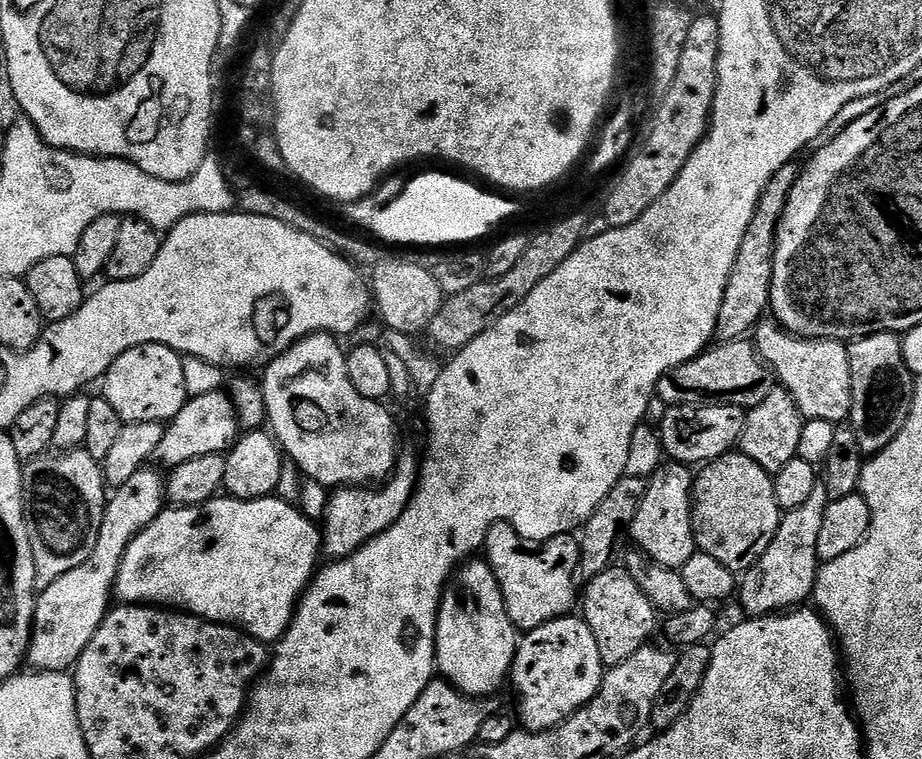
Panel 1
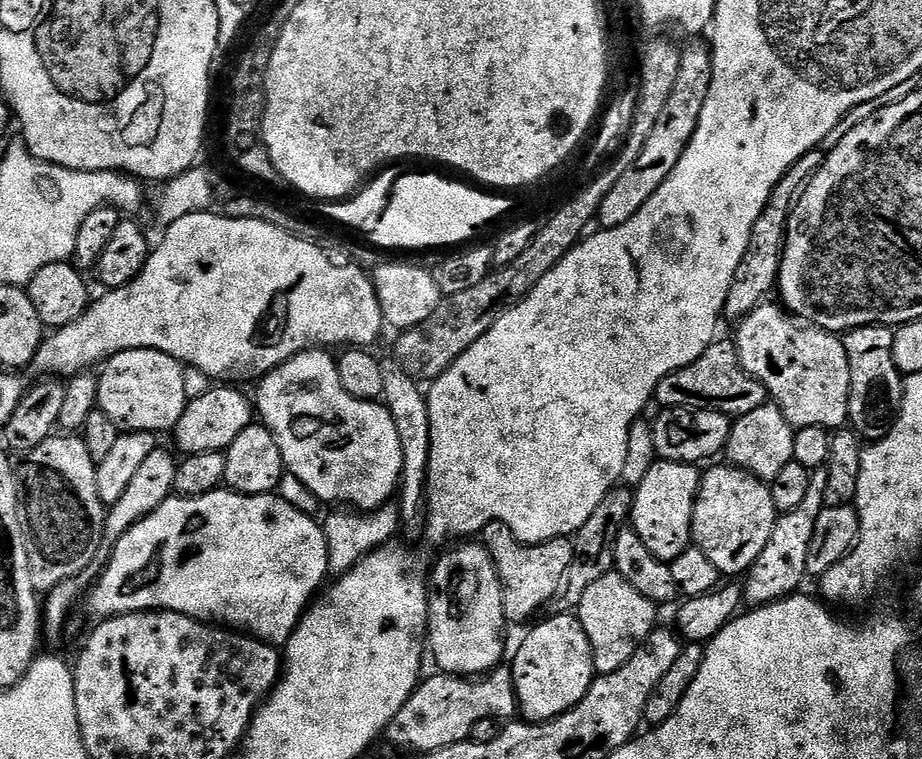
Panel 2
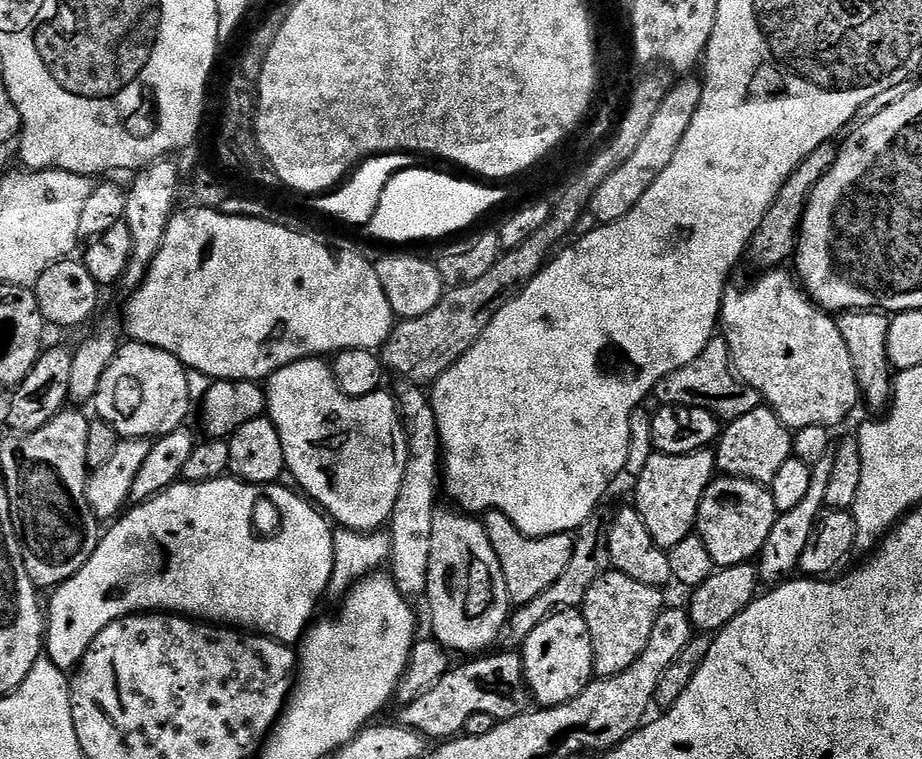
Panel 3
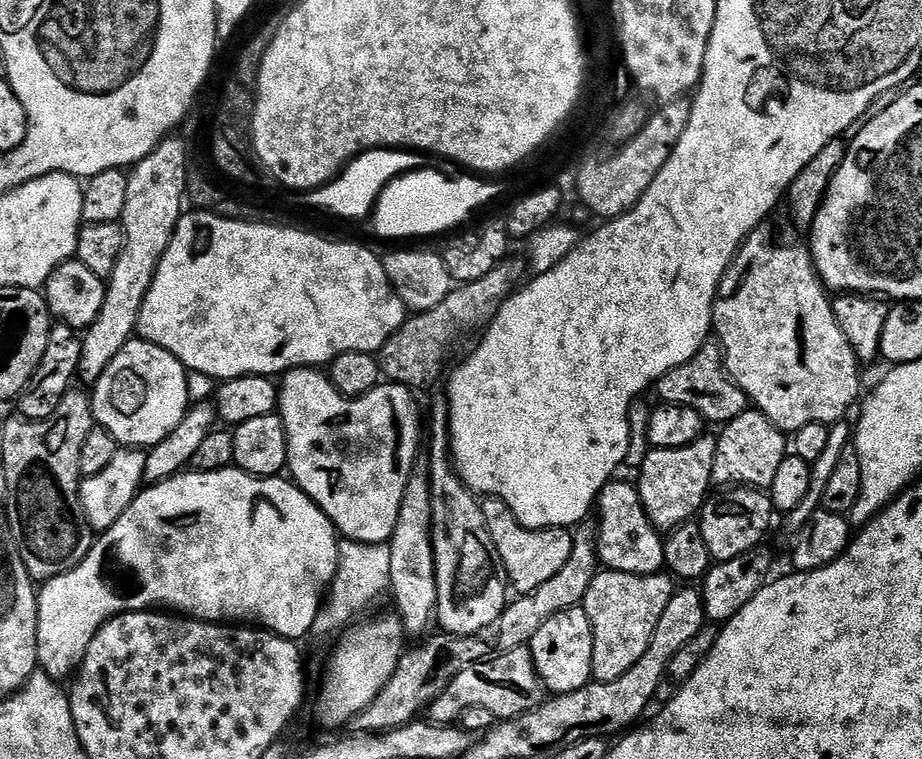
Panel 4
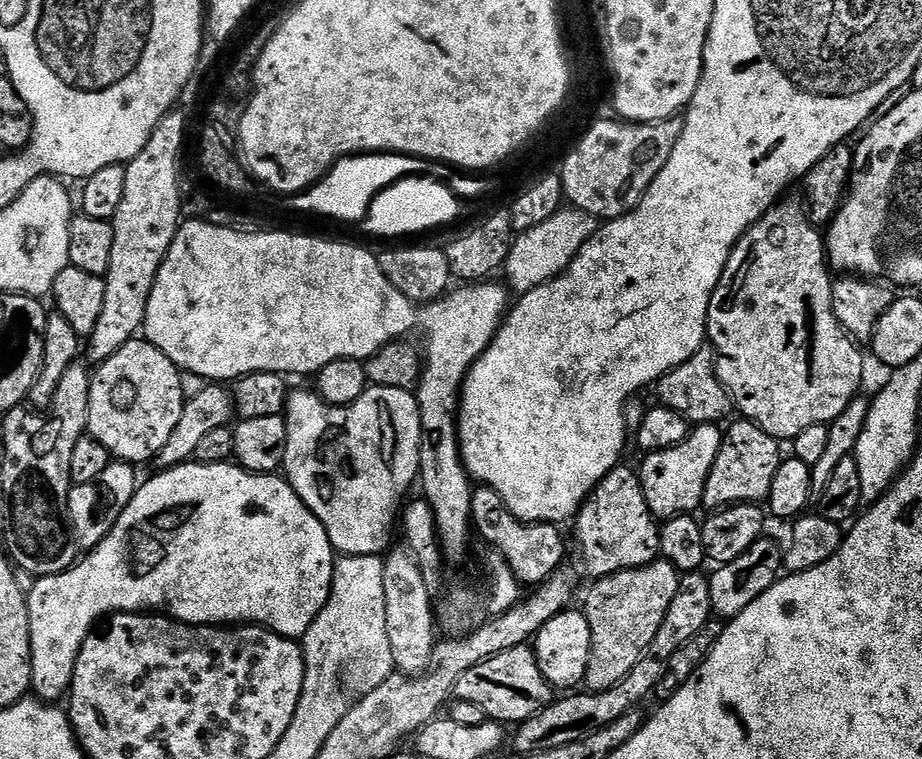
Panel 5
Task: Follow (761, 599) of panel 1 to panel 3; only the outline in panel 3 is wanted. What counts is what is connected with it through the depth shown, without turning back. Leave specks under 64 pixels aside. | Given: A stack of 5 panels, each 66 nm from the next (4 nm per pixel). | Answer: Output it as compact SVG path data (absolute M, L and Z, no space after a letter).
M829 450L819 462L812 465L810 487L803 502L799 506L794 506L794 510L786 510L777 515L774 530L770 530L770 538L766 538L758 557L758 571L765 585L775 586L789 579L799 569L802 550L806 550L806 542L810 542L810 534L814 530L816 519L825 511L826 486L833 467L834 451Z

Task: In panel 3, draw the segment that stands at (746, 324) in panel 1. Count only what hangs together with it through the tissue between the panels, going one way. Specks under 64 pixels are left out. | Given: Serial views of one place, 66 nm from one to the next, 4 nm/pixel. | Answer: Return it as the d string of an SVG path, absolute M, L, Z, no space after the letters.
M832 142L810 150L808 157L796 167L794 174L790 174L790 178L786 178L782 190L778 190L778 198L774 198L770 210L766 210L766 214L762 218L762 226L758 226L752 243L748 246L746 256L749 261L752 259L754 267L760 268L759 270L776 270L783 265L780 264L783 260L791 261L795 257L796 237L800 231L800 223L804 217L808 199L814 186L818 186L818 182L822 182L822 178L826 178L830 166L834 166L837 151L837 145Z

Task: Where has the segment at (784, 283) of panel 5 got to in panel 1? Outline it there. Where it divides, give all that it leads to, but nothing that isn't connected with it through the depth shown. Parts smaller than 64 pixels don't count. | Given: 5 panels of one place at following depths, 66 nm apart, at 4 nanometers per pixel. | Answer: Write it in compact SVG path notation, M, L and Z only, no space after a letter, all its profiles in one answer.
M761 322L754 329L754 347L760 359L772 370L773 377L791 394L805 420L821 420L839 425L852 415L852 371L848 349L838 340L805 340L803 336L793 336L775 322Z

